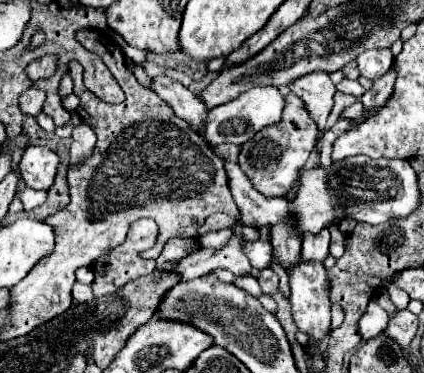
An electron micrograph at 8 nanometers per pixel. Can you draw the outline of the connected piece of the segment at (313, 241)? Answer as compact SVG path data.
M321 229L319 233L305 233L303 237L303 249L301 249L301 257L303 259L315 259L315 261L323 261L329 255L329 231Z

